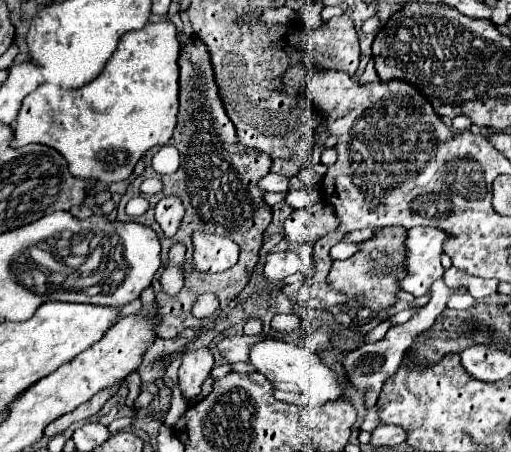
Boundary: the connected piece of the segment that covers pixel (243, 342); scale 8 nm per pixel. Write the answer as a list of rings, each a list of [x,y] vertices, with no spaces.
[[[257,334],[257,336],[225,336],[217,342],[217,348],[227,362],[249,362],[249,350],[261,342],[263,338],[275,338],[267,334]]]

